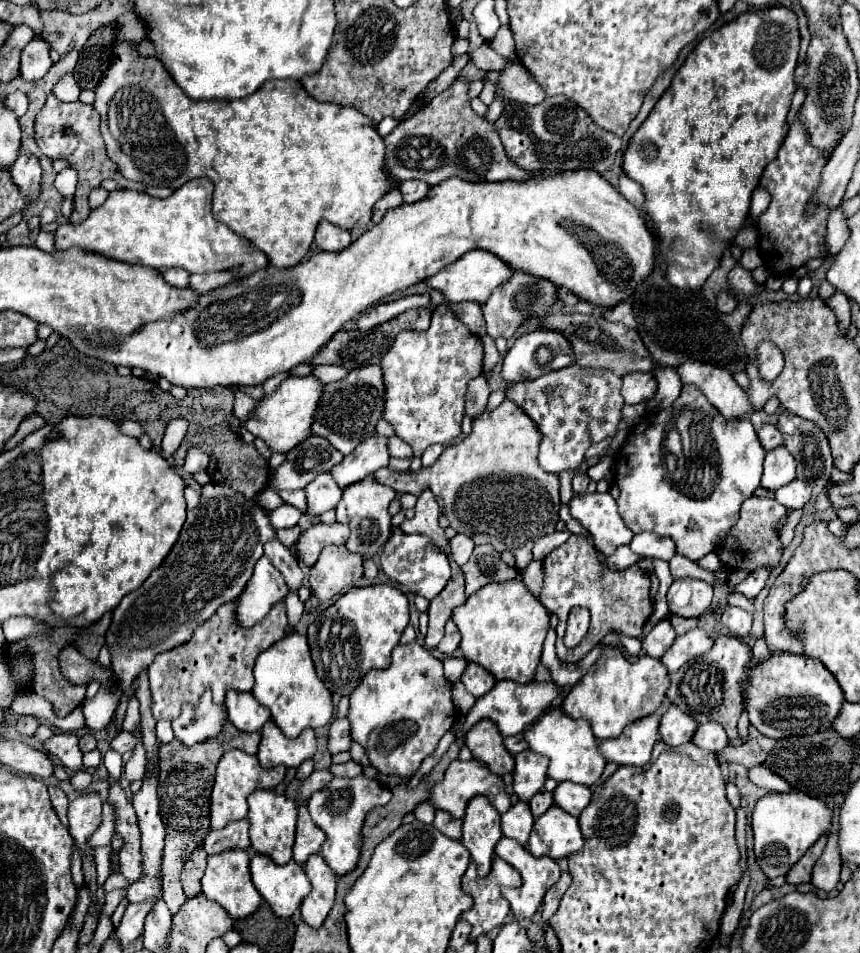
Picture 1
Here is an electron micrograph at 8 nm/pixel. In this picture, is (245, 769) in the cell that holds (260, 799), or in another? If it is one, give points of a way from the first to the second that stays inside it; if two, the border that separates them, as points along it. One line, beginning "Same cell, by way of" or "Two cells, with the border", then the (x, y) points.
Two cells, with the border (248, 817), (248, 797), (255, 790), (258, 789), (273, 789)

